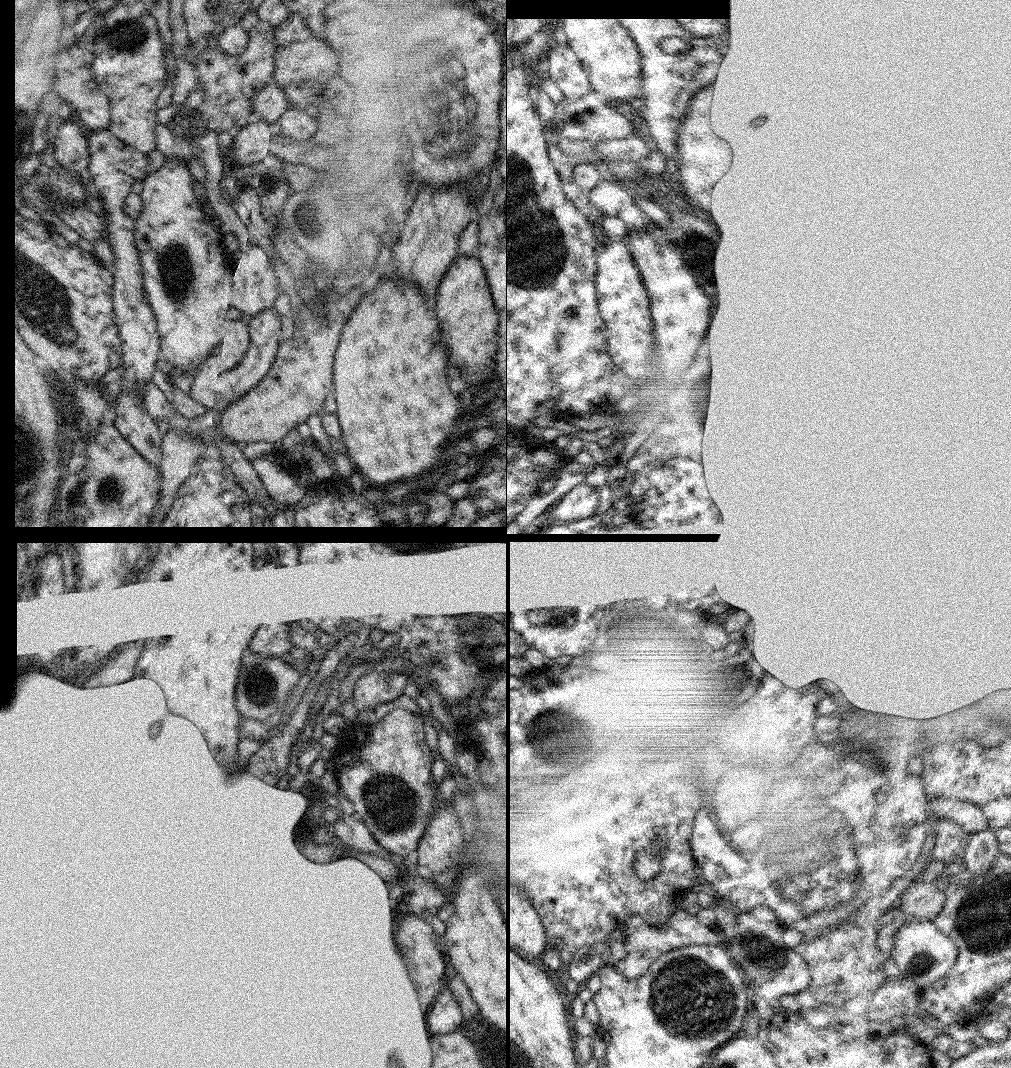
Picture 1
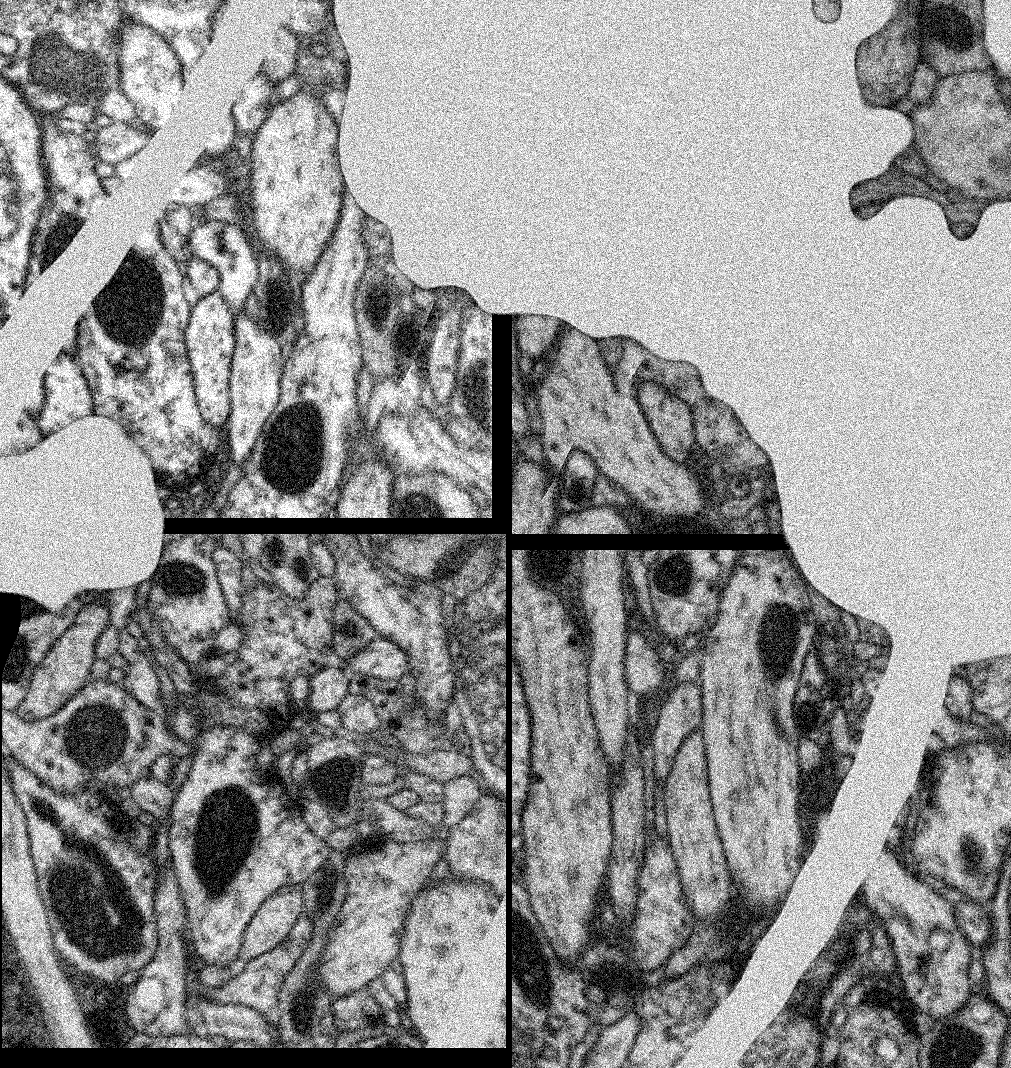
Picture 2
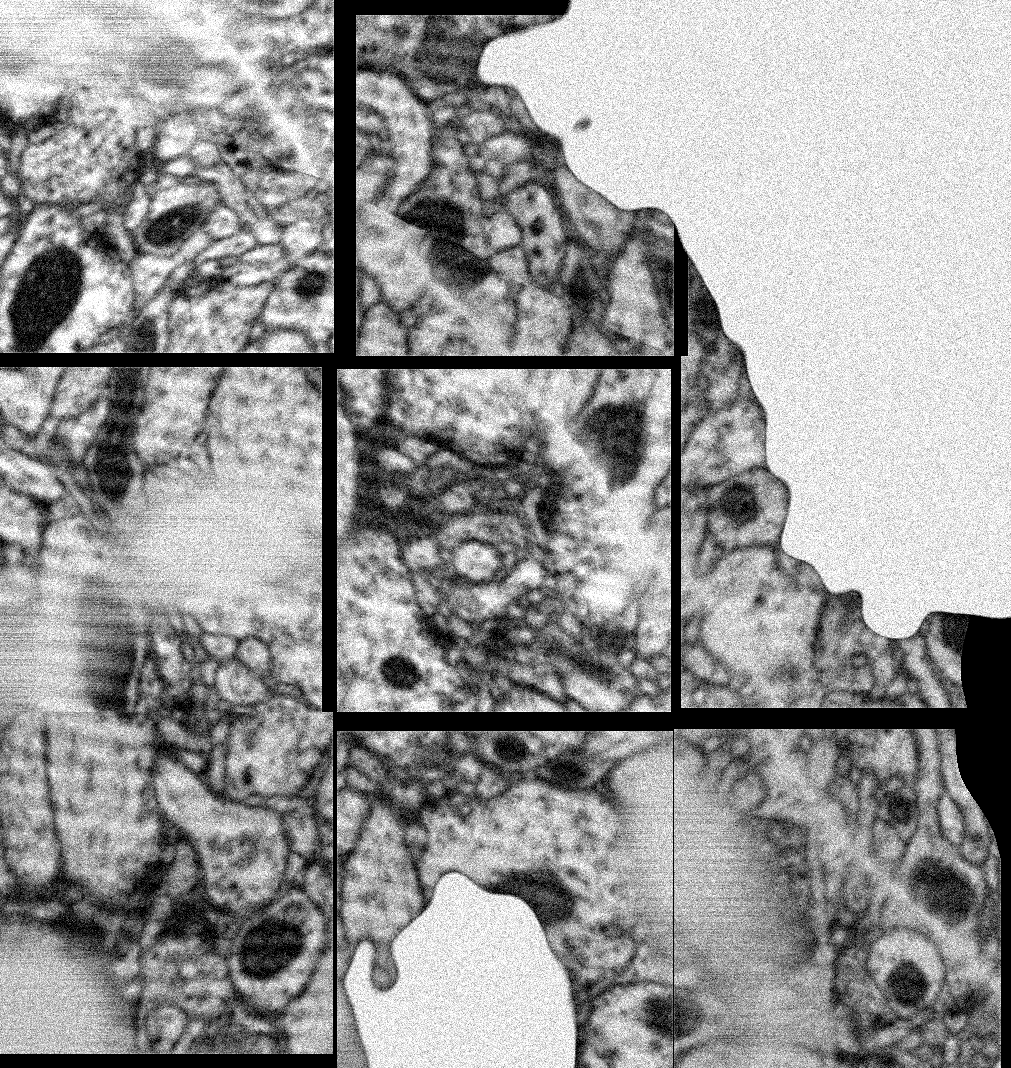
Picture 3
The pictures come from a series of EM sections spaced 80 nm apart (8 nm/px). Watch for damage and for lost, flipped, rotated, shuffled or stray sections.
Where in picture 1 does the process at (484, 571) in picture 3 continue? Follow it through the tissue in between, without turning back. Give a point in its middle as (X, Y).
(577, 505)

